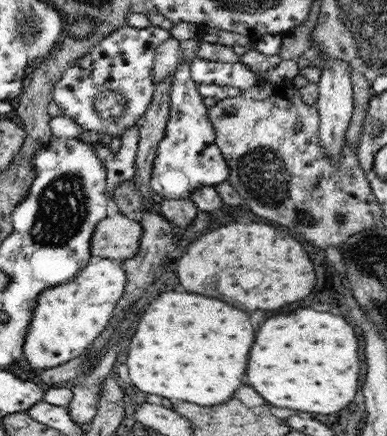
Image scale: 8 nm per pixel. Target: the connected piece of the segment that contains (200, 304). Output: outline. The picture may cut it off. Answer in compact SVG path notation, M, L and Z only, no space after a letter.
M168 291L156 297L136 327L128 347L126 365L130 369L132 383L150 395L160 395L166 399L180 399L188 403L196 403L202 407L222 405L234 397L236 389L244 385L246 369L248 369L248 353L254 341L254 327L250 323L250 315L212 297L202 297L196 293L176 293Z

